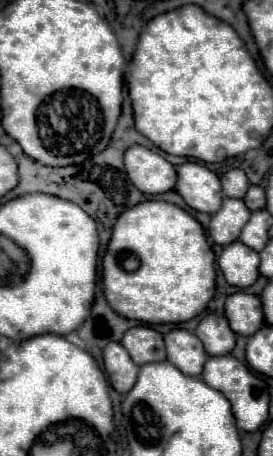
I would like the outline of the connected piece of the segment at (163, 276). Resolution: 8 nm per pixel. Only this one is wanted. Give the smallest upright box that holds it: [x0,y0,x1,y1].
[103,200,216,325]

